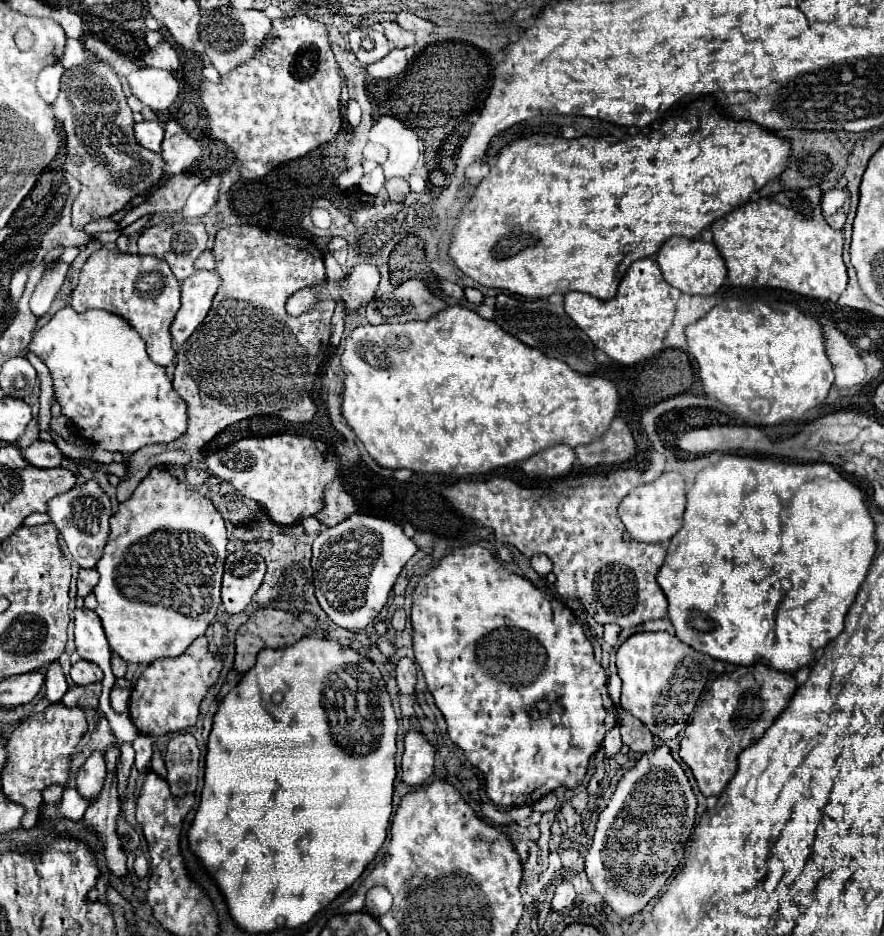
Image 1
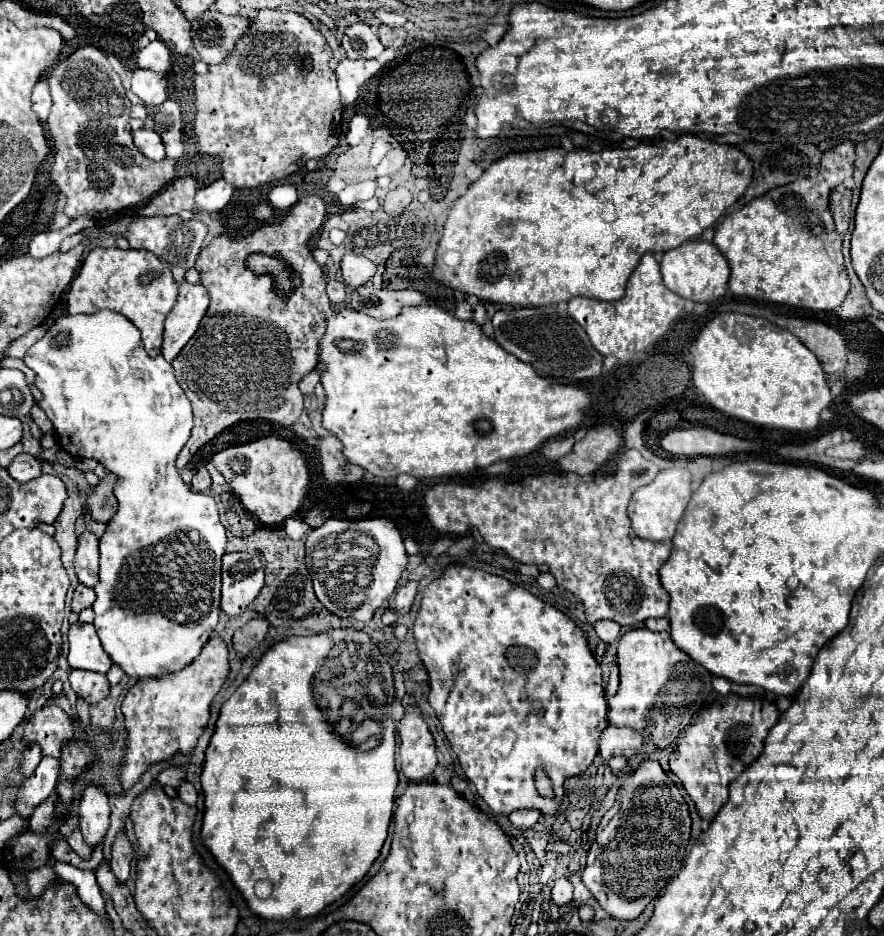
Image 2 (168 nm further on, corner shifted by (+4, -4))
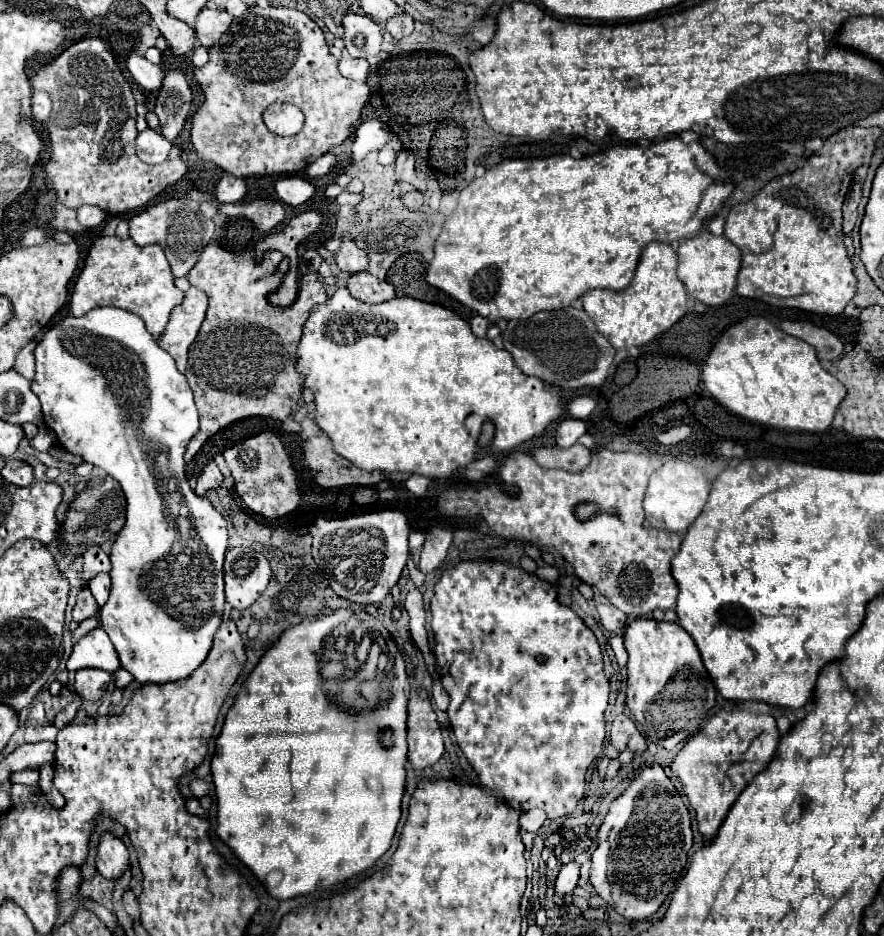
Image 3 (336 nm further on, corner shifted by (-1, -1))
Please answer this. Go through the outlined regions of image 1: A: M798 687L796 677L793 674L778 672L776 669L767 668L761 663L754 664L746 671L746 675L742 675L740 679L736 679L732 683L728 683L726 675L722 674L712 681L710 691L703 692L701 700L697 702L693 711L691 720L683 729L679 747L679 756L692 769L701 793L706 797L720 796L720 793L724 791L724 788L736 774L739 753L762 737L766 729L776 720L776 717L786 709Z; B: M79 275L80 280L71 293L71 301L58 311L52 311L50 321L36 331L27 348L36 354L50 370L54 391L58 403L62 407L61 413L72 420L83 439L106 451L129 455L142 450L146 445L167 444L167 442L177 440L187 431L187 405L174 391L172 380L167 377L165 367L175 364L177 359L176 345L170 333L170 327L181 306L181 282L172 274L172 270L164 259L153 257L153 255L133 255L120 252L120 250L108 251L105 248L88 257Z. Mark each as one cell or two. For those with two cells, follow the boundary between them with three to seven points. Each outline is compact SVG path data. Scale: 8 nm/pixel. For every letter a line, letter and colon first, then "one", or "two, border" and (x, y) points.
A: one
B: two, border (67, 303), (77, 311), (99, 308), (120, 315), (142, 339), (147, 355), (164, 368)

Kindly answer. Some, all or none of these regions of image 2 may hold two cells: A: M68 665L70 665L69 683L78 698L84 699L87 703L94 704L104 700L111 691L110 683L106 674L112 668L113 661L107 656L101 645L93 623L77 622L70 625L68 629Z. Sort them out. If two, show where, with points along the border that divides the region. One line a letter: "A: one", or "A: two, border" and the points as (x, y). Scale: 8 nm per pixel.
A: two, border (70, 670), (77, 668), (103, 672), (105, 674)

